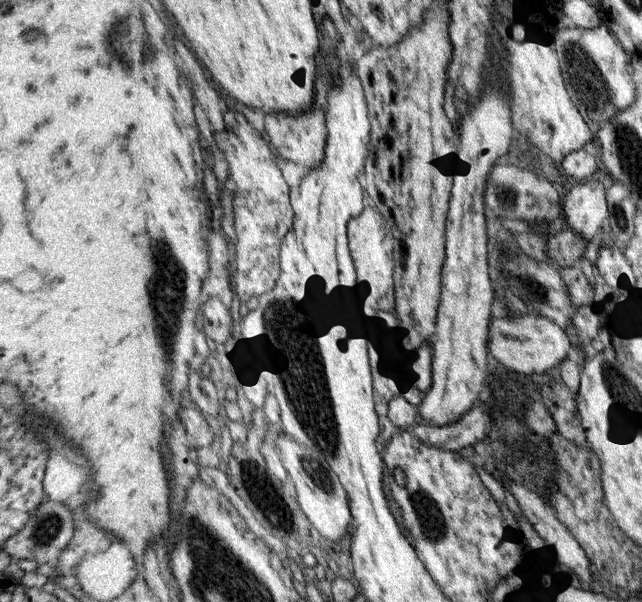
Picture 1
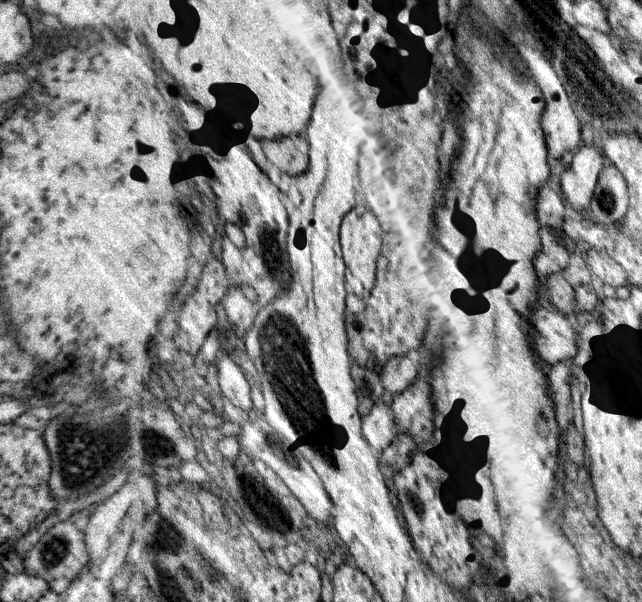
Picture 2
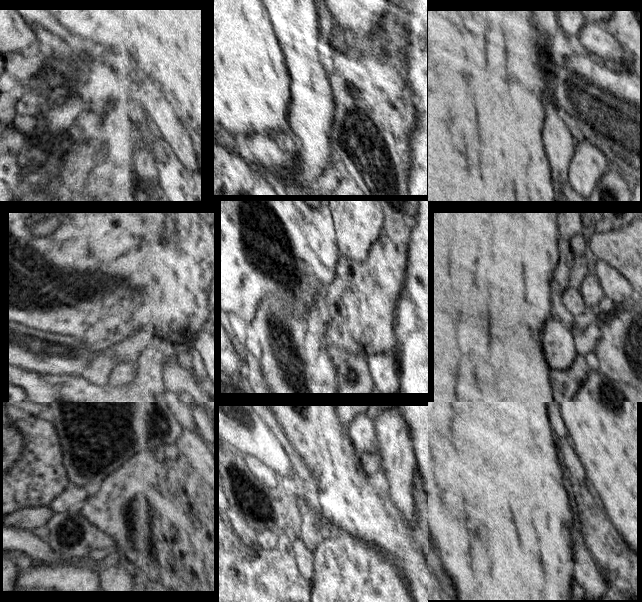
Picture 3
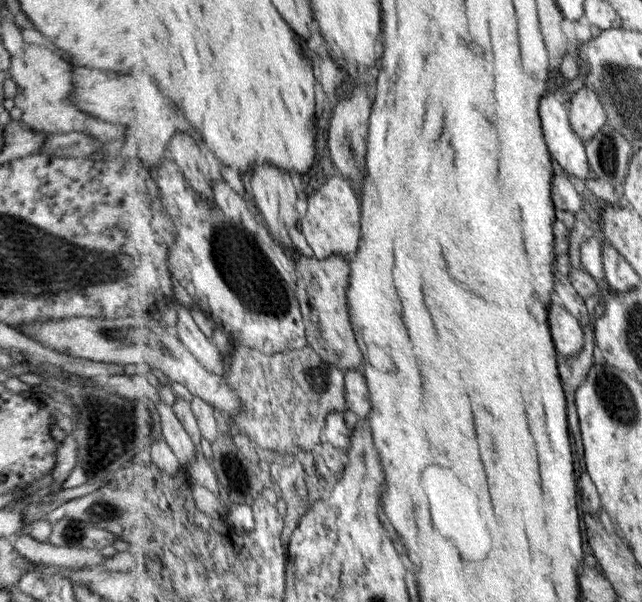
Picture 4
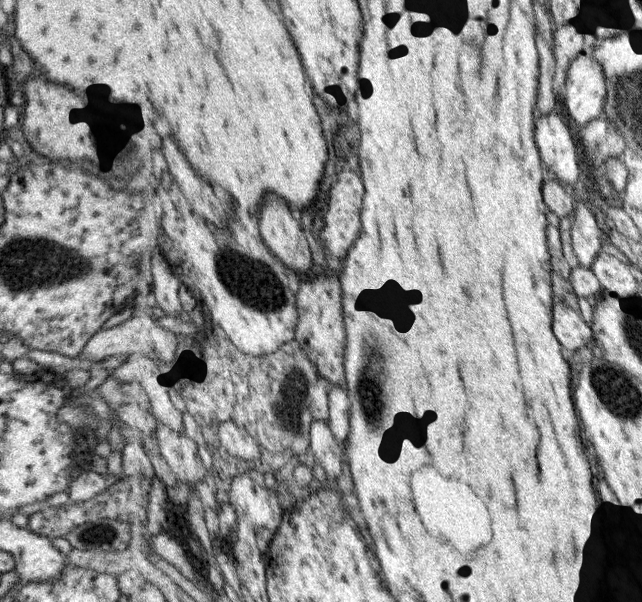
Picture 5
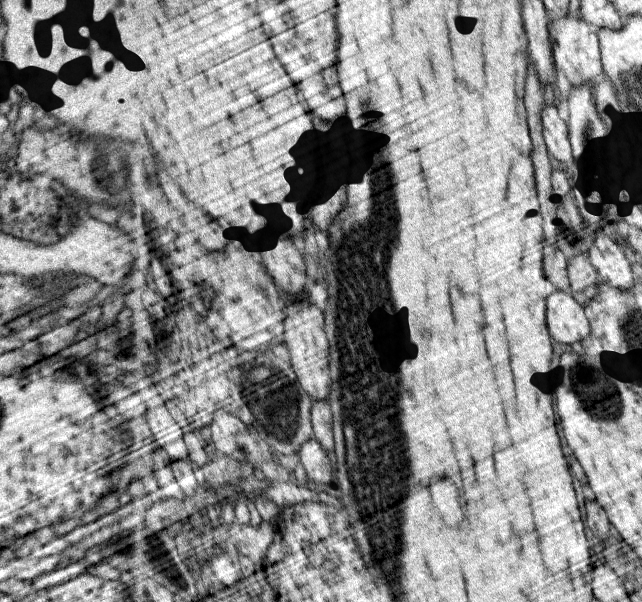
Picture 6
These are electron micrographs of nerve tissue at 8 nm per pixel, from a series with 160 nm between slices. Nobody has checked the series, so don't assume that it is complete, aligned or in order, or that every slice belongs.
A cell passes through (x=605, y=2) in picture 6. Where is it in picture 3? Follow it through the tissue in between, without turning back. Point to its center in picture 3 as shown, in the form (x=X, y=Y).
(x=595, y=38)

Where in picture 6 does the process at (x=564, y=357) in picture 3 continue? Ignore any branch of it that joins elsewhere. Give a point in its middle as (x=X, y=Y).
(x=568, y=321)

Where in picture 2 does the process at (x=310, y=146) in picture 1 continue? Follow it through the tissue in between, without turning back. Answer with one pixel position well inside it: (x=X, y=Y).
(x=292, y=155)

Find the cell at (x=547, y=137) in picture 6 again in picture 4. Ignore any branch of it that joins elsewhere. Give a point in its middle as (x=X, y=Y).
(x=573, y=151)

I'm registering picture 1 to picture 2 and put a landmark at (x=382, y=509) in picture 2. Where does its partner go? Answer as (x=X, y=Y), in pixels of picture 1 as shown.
(x=377, y=501)

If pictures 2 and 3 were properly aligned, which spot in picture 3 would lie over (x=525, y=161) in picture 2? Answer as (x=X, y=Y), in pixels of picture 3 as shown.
(x=528, y=184)

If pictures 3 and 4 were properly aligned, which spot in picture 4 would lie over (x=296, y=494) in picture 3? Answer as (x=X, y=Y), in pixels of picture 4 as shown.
(x=292, y=484)

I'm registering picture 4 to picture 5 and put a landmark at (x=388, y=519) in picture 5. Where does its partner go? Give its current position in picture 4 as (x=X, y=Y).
(x=382, y=504)

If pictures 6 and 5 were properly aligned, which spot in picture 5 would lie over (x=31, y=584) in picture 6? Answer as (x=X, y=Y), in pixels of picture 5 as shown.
(x=31, y=568)

